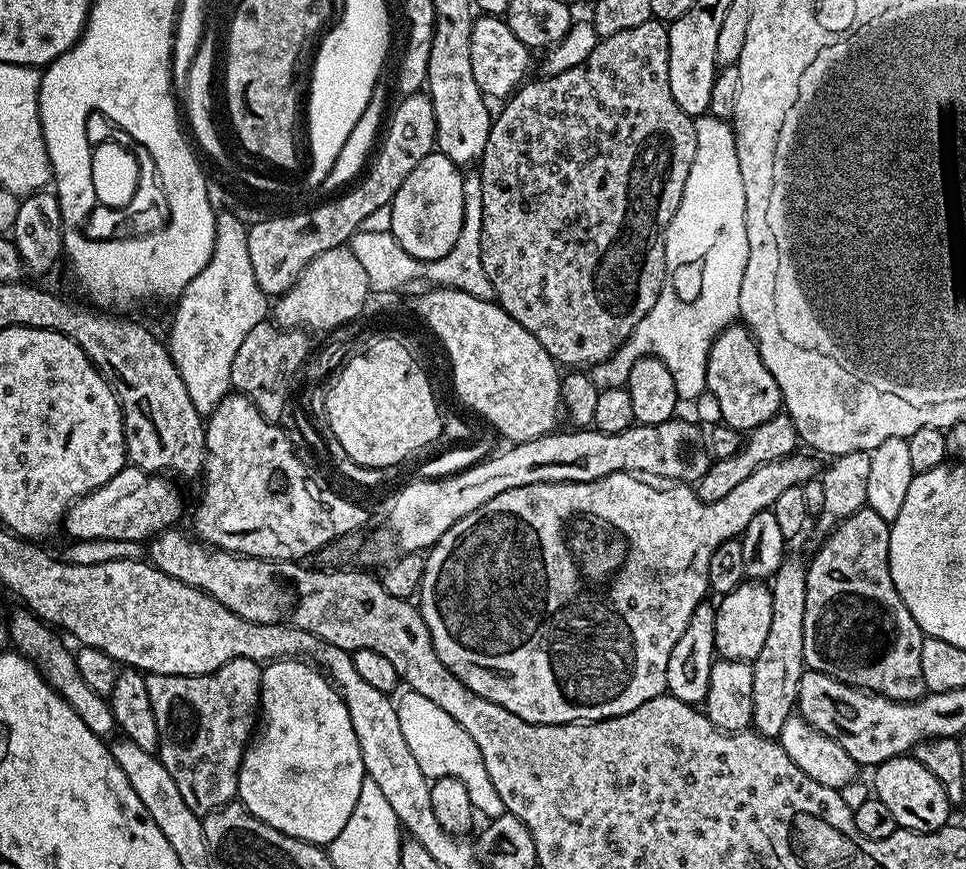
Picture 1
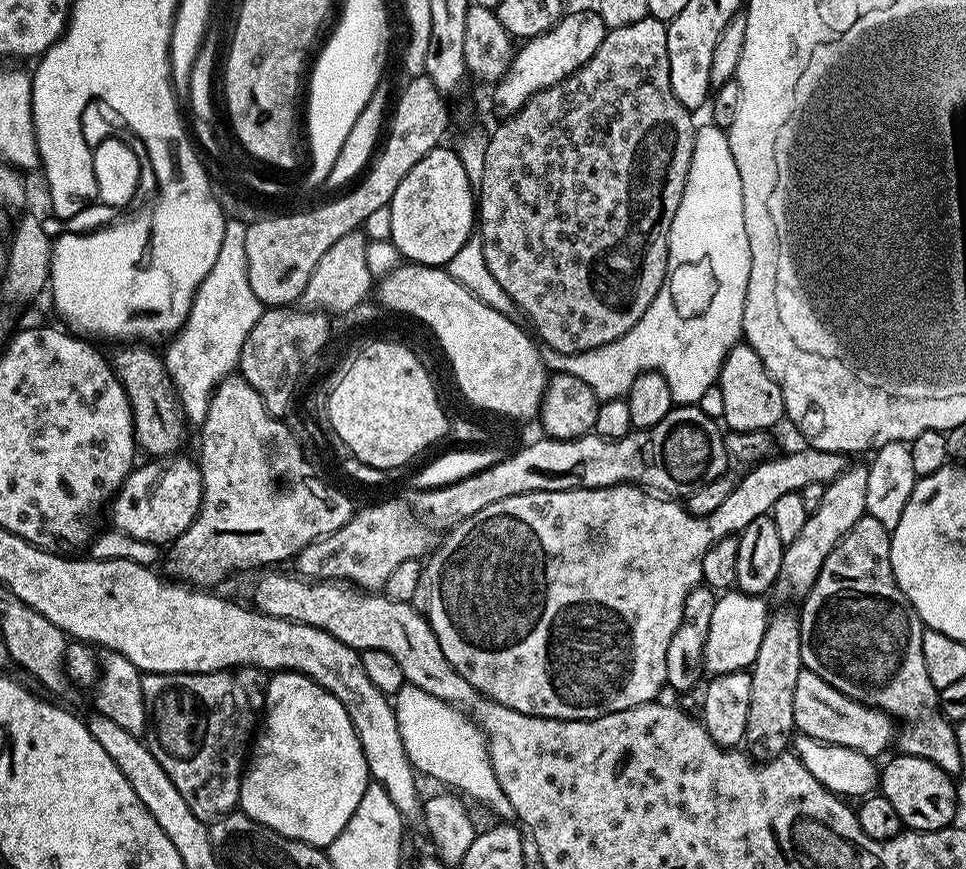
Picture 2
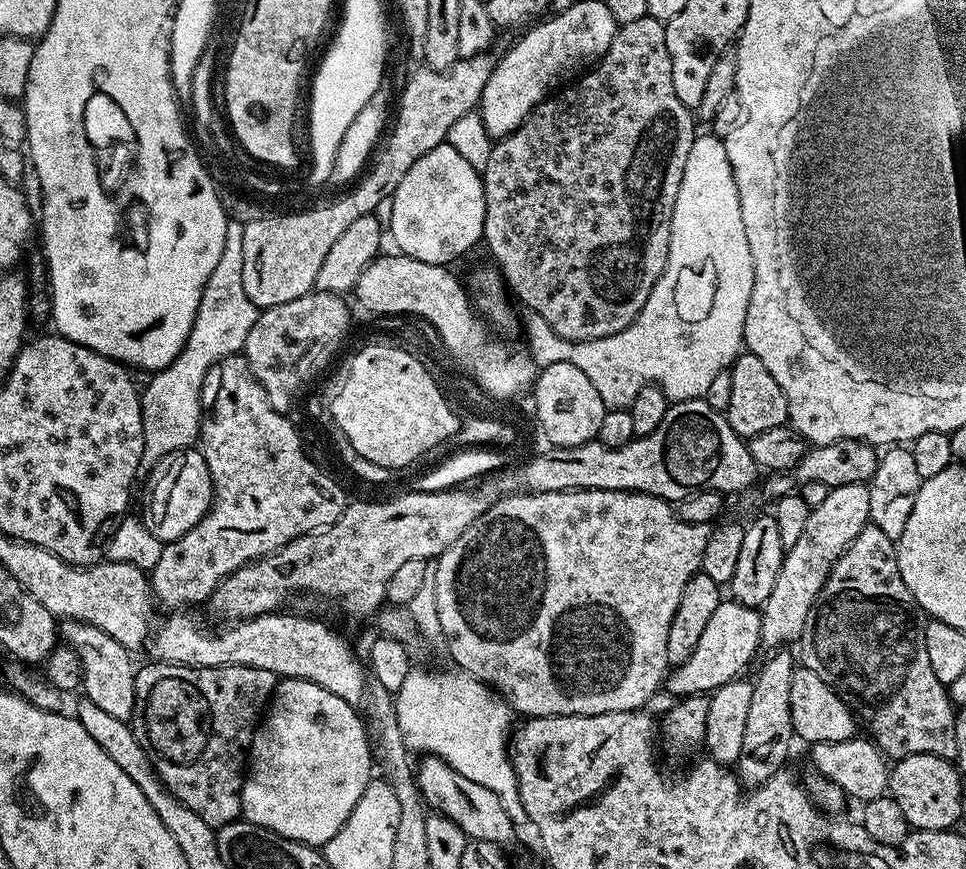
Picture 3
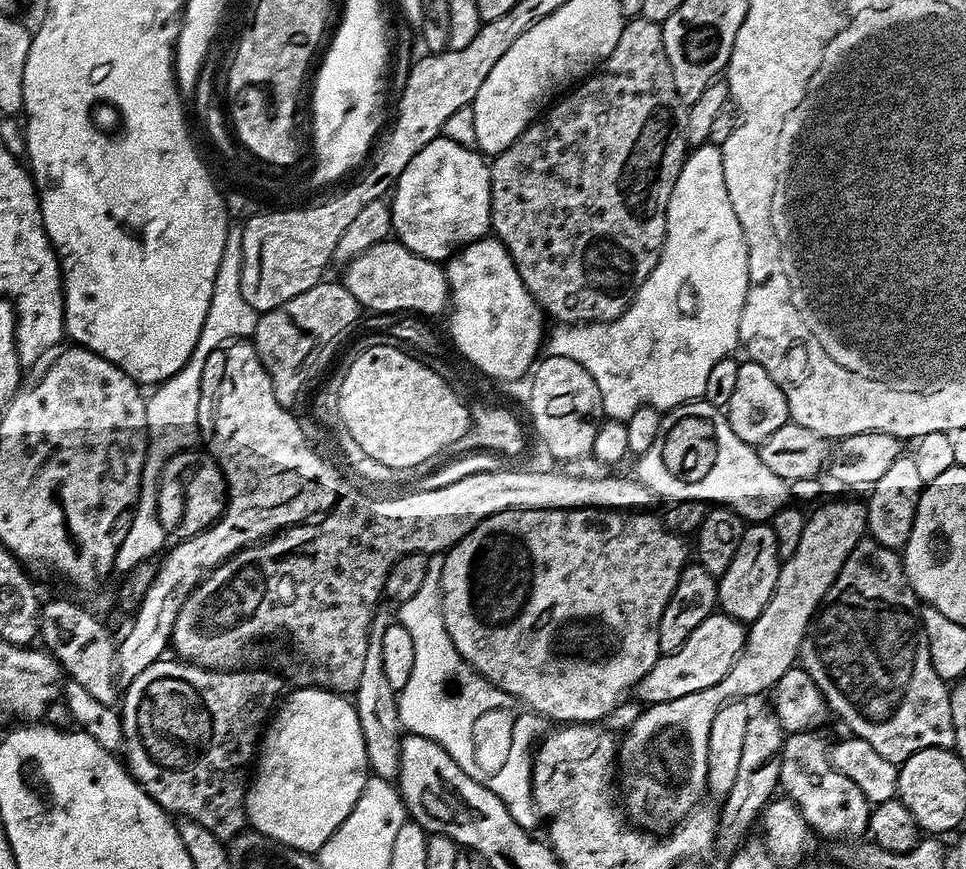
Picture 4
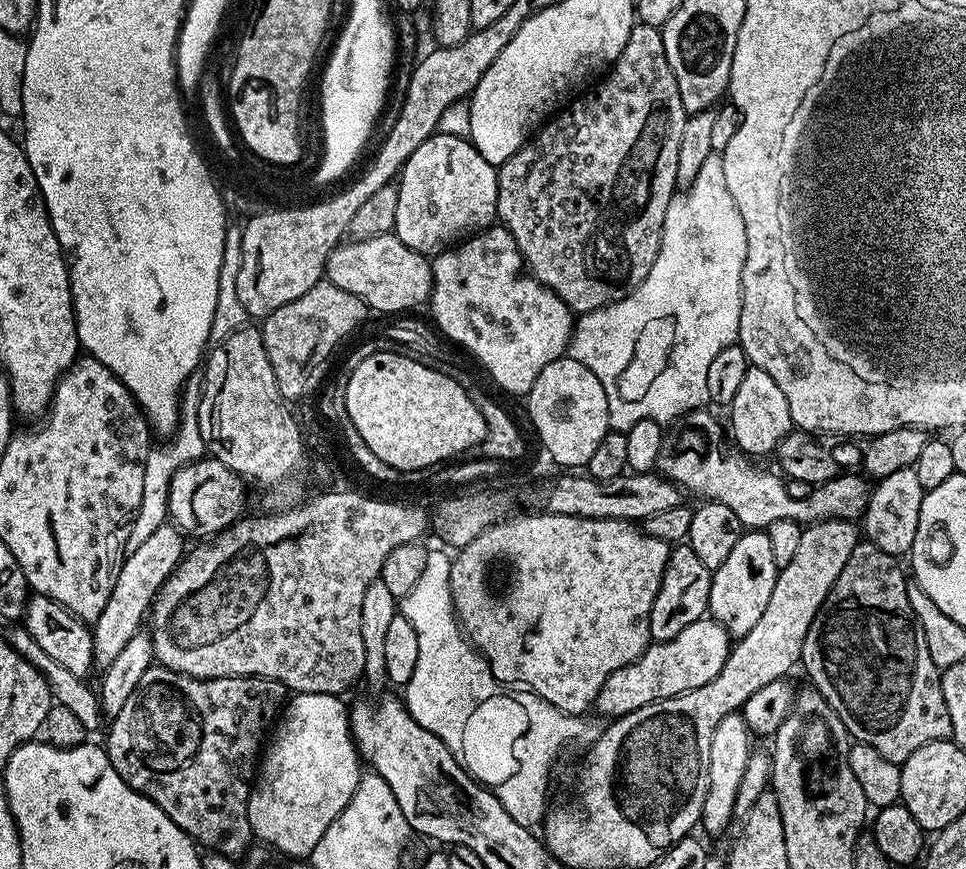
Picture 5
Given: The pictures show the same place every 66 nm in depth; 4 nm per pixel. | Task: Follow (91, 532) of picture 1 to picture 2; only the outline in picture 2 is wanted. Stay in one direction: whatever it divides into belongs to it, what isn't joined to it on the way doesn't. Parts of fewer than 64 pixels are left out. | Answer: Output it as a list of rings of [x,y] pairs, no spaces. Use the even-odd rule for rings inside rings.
[[[173,454],[152,458],[147,461],[149,464],[142,465],[143,463],[141,463],[139,466],[133,467],[132,472],[124,479],[123,486],[116,491],[110,501],[110,509],[112,508],[111,527],[115,531],[125,532],[127,536],[135,540],[145,540],[147,544],[168,546],[188,529],[190,522],[194,522],[200,509],[204,486],[199,463],[193,457],[191,460],[190,457],[184,455]]]

